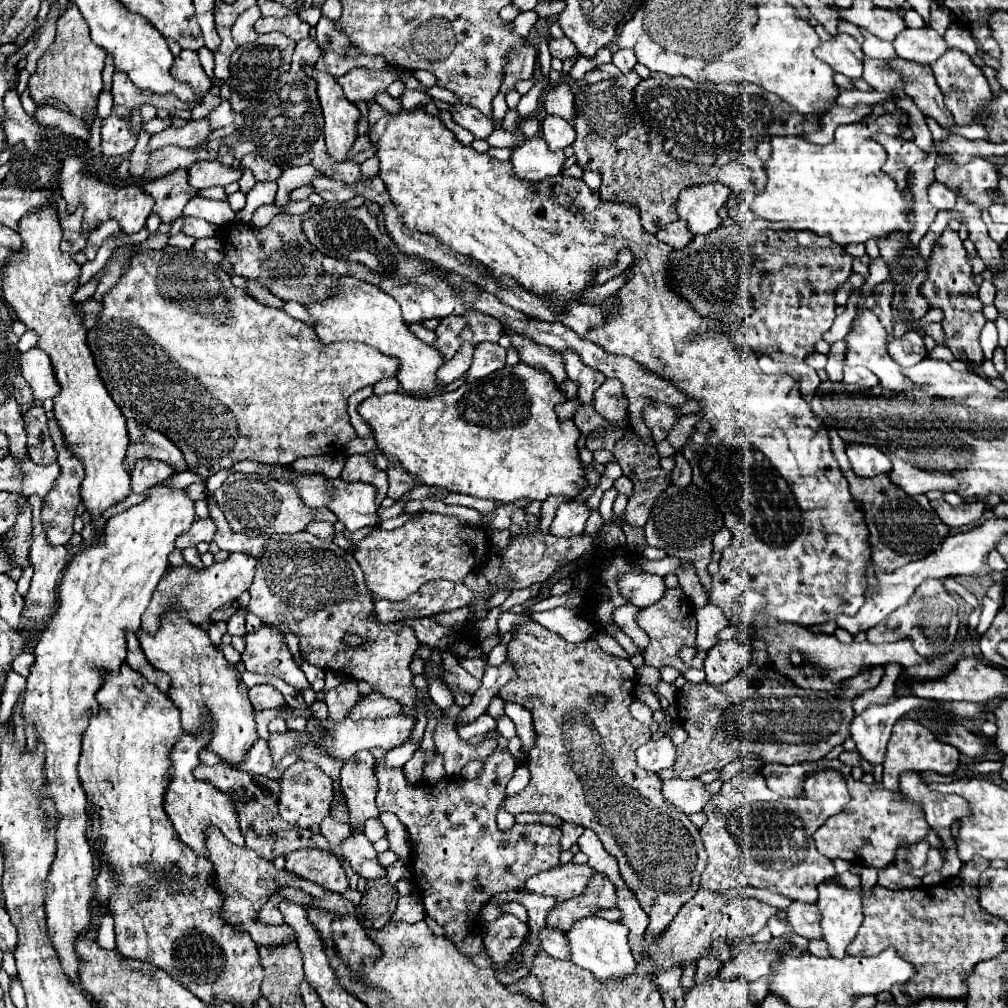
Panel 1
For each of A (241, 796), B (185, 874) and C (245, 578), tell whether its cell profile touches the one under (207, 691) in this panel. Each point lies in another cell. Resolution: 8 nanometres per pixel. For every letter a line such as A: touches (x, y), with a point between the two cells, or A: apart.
A: touches (227, 762)
B: touches (178, 711)
C: touches (164, 620)

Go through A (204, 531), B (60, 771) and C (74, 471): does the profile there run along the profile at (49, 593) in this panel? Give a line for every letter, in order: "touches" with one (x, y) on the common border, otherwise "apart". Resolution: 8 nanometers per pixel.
A: apart
B: touches (56, 594)
C: touches (45, 529)

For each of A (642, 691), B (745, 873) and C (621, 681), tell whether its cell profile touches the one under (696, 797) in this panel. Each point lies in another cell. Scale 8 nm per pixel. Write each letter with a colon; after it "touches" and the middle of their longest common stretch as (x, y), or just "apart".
A: apart
B: touches (706, 802)
C: touches (671, 803)

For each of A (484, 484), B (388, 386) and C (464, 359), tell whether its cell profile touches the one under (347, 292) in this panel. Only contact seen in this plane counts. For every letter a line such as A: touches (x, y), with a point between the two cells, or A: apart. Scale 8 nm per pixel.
A: touches (419, 395)
B: touches (399, 383)
C: touches (436, 374)

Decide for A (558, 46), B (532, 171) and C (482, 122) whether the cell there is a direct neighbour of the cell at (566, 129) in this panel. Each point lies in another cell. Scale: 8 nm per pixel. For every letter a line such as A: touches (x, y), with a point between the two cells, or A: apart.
A: apart
B: touches (548, 146)
C: apart

